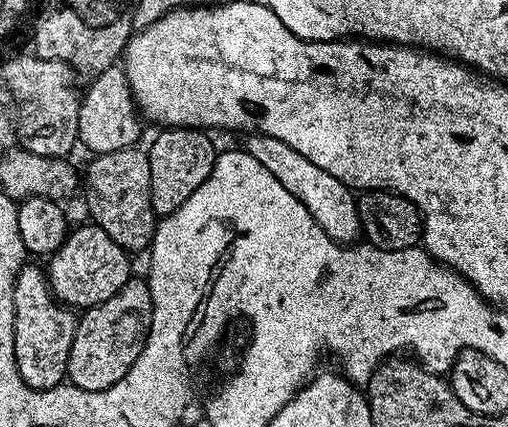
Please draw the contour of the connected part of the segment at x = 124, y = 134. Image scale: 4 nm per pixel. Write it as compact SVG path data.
M120 65L109 66L103 72L94 75L89 88L82 93L79 110L80 145L85 146L92 155L106 155L136 147L141 136L141 121L130 82L126 78L125 69Z

